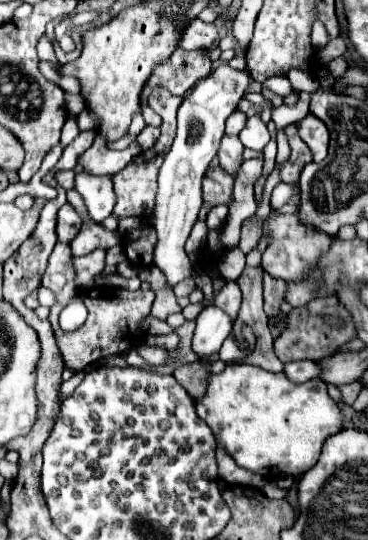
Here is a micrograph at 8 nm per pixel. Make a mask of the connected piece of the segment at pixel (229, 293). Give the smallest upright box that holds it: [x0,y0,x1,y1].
[214,281,242,319]

